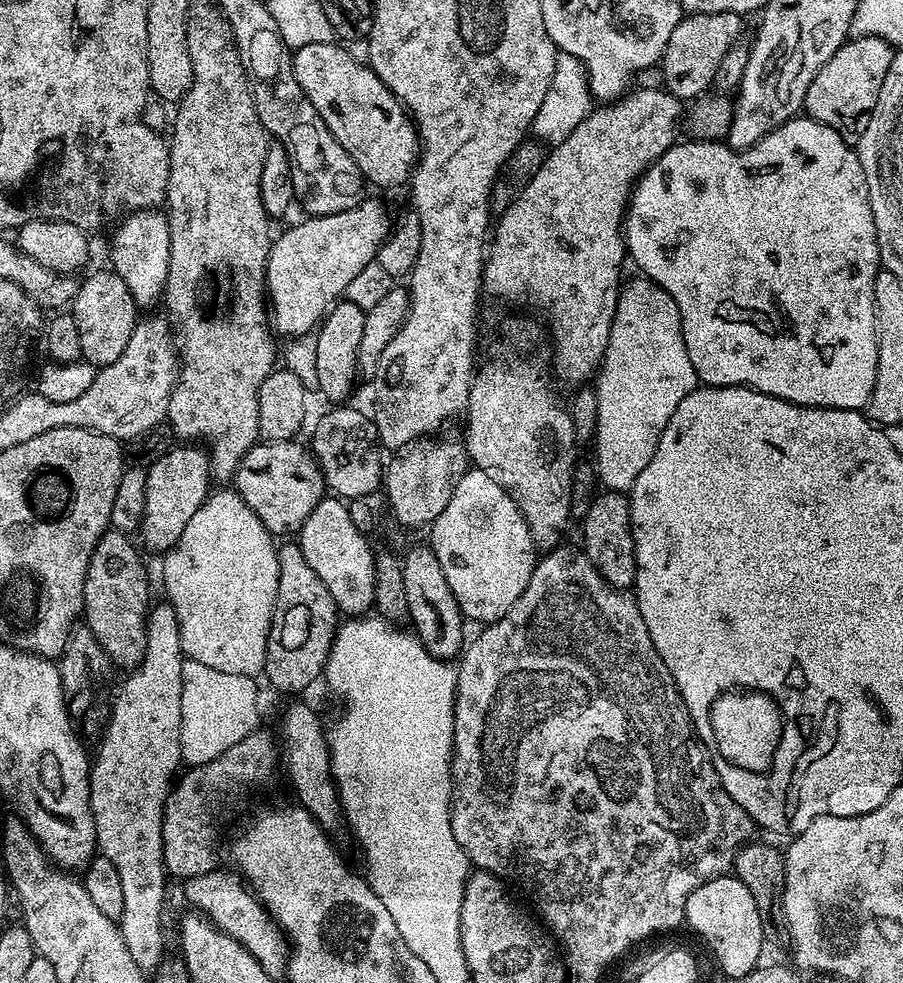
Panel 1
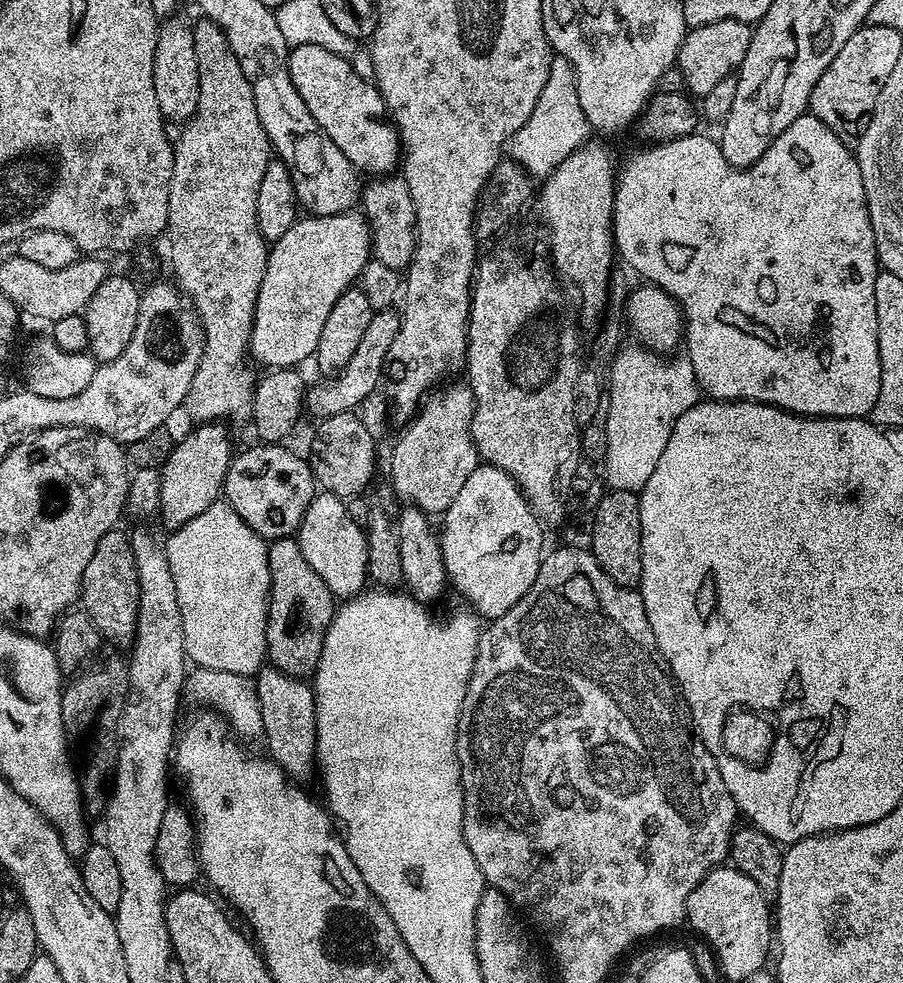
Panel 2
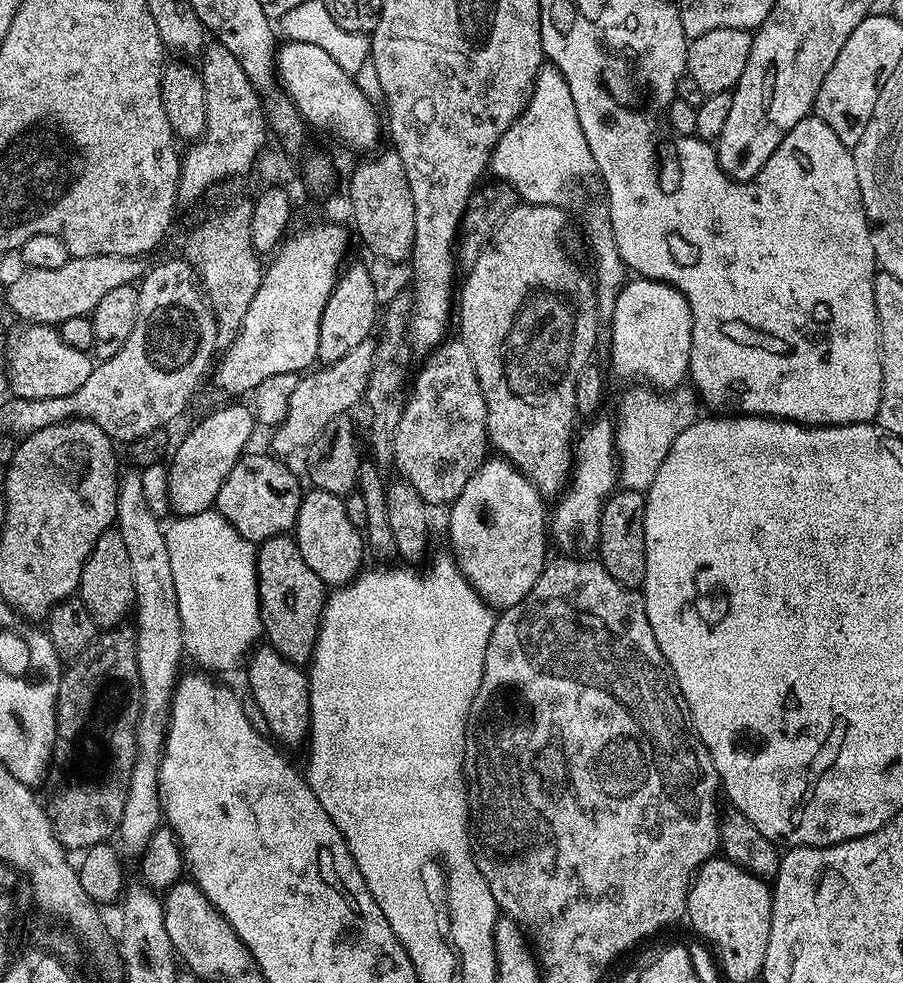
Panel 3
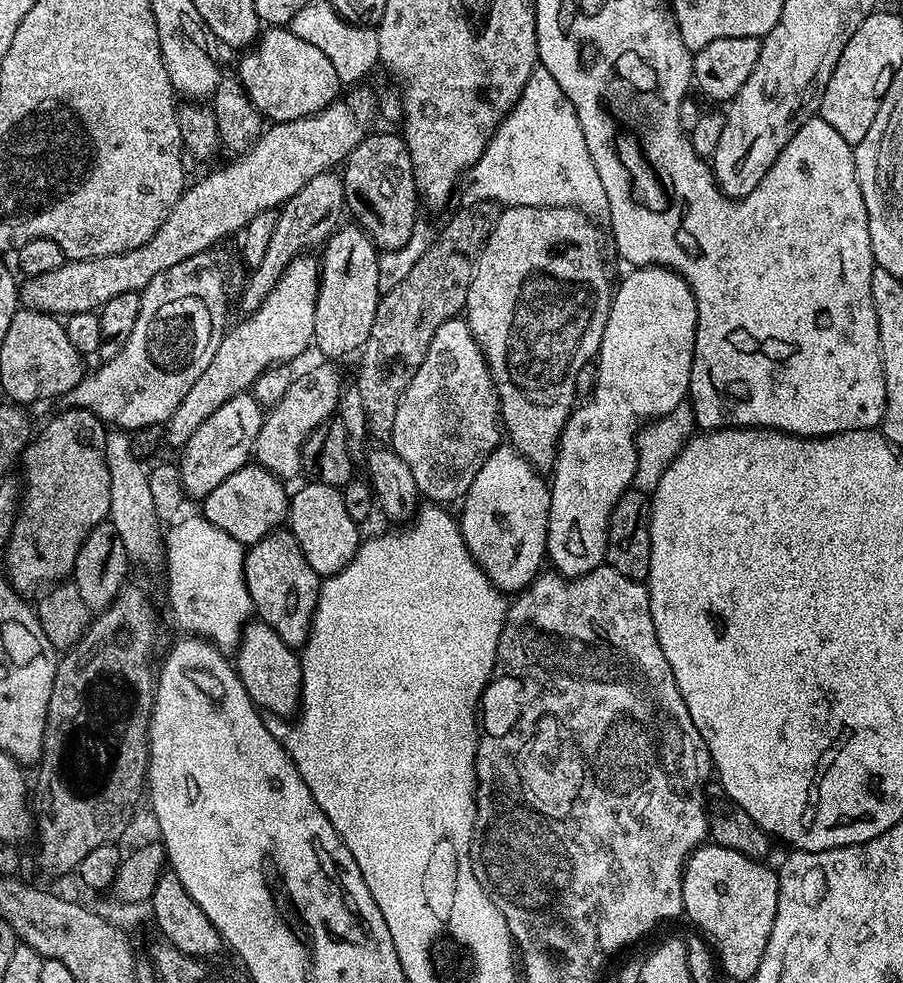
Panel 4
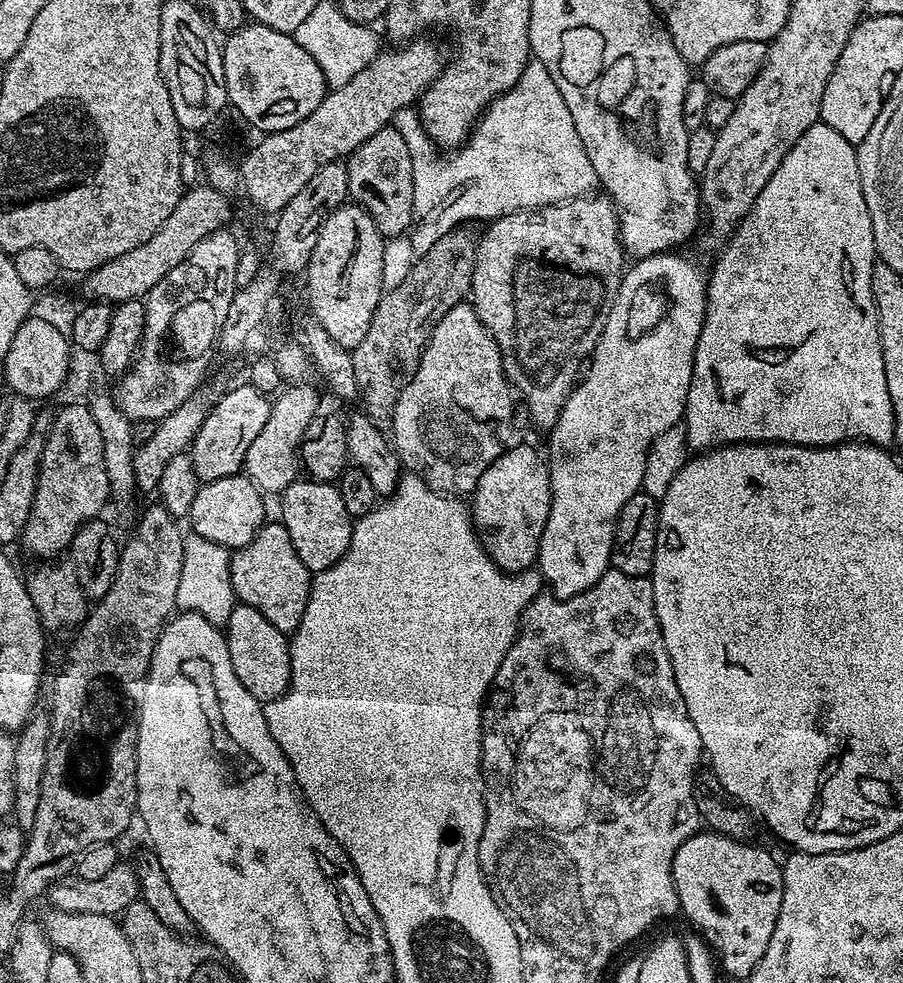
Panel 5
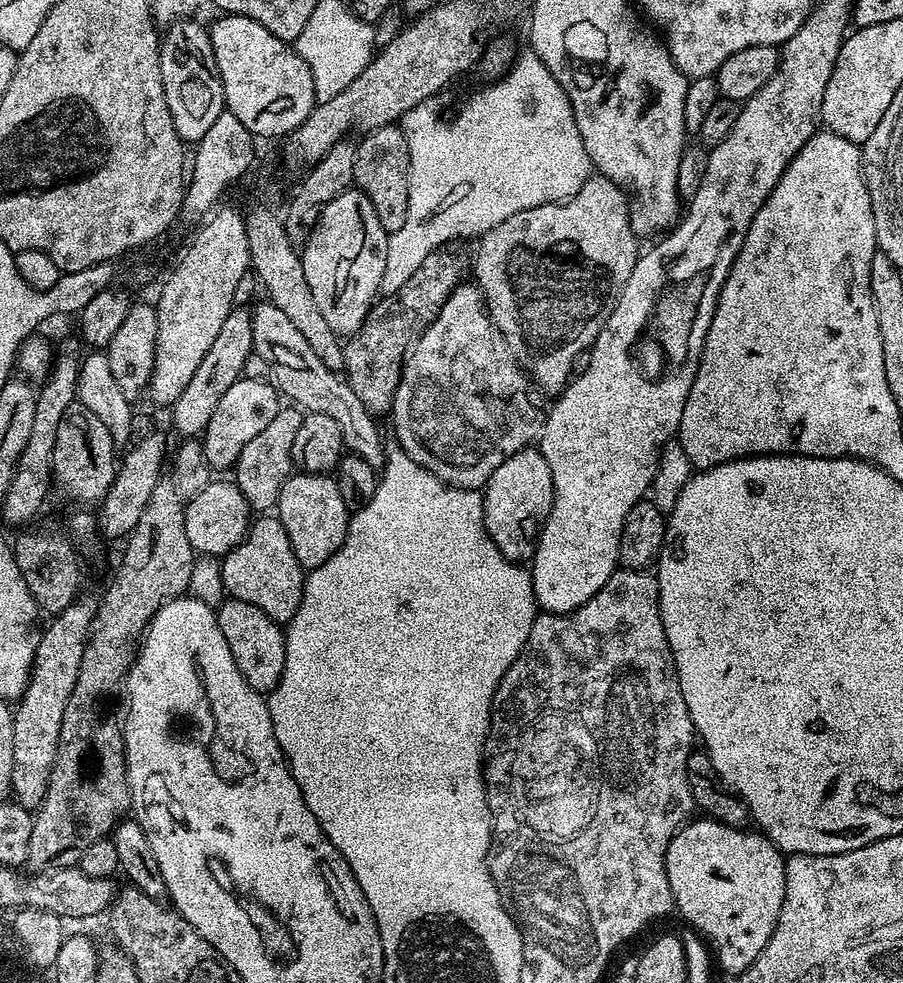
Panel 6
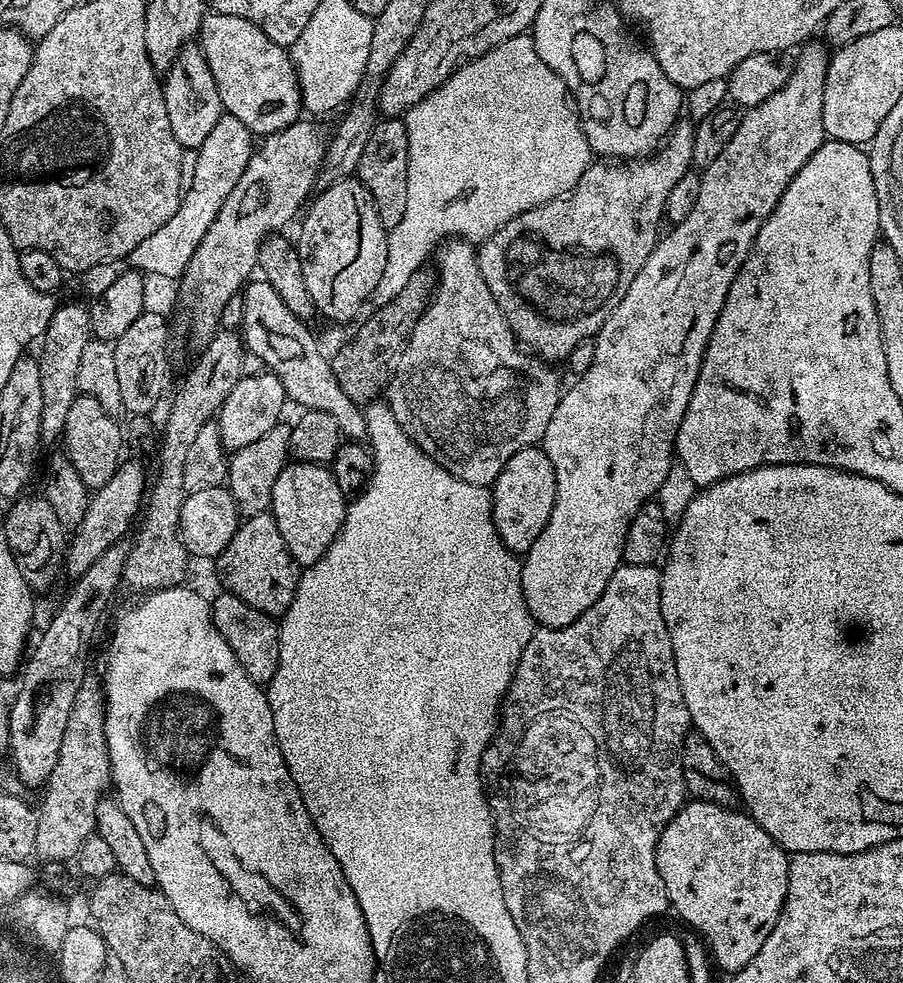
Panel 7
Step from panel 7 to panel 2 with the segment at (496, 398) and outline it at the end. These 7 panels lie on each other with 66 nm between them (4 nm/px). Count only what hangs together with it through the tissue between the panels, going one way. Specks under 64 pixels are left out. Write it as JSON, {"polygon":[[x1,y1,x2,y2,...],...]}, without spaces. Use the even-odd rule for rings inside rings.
{"polygon":[[464,382,454,385,449,392,444,392,441,396,435,396,433,395,420,411,403,425,401,432,404,433,398,438,395,437,390,467,392,467,392,488,404,499,404,502,429,514,435,514,435,512,443,514,450,506,450,502,458,498,458,490,462,490,466,478,474,474,478,463,472,437,472,415,476,409,476,403,472,401,471,388]]}

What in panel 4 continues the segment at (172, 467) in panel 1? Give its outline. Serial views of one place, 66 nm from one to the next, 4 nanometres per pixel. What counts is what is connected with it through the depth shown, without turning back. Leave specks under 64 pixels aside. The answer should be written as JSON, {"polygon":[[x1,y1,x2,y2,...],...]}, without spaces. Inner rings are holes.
{"polygon":[[241,394,230,398,182,446,184,452,178,459,180,477,184,487,185,497,196,499,196,502,203,501,205,496,210,494,210,490,215,490,221,482,226,482,234,470,243,468,249,463,256,447,258,430,262,430,262,422,266,415,265,409,260,407,259,402,251,394]]}

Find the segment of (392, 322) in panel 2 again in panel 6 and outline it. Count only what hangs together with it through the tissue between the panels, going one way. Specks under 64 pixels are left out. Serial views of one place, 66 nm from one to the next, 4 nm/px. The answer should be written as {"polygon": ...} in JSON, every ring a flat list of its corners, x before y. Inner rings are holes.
{"polygon":[[295,406,281,407,274,422,270,422,270,426,262,430,262,434,257,434,252,441,246,442,246,446,242,446,242,454,238,454,234,465,234,482,242,490,253,513,267,513,275,509,277,502,280,501,282,486,294,472,292,447,294,434,298,434,301,419,301,409]]}

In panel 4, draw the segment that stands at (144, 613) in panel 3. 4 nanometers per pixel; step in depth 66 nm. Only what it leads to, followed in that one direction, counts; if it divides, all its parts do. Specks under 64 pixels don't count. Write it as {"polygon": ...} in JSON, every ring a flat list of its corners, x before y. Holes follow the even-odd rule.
{"polygon":[[112,430,106,435,106,470,110,474,110,510,108,520,122,540,125,552,133,565,152,568,161,563,166,546,162,541,162,521,154,510,154,498,150,494,149,469,132,449,132,438,127,431]]}

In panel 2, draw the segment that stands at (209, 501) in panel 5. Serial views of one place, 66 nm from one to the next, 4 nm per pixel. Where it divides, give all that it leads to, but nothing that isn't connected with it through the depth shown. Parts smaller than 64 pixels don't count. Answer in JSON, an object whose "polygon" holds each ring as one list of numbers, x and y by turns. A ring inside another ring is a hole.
{"polygon":[[256,442,245,452,237,451,224,479,223,499,231,504,250,530,268,542,281,540,283,536,295,537,310,502,318,495,311,463,284,447,288,446]]}

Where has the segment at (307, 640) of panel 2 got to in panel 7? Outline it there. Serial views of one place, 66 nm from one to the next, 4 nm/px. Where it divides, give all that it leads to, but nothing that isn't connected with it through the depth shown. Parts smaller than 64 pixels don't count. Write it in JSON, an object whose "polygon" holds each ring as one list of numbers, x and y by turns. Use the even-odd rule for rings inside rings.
{"polygon":[[271,511,247,517,236,529,234,538,230,538,230,546,215,557,214,564,220,575,219,587,223,591,233,592,242,598,242,602,254,606,254,610,262,610,268,616,279,618,284,615,290,602,294,602,301,569,290,550,286,550,286,542,282,542,282,534,278,534,278,522,274,522]]}

